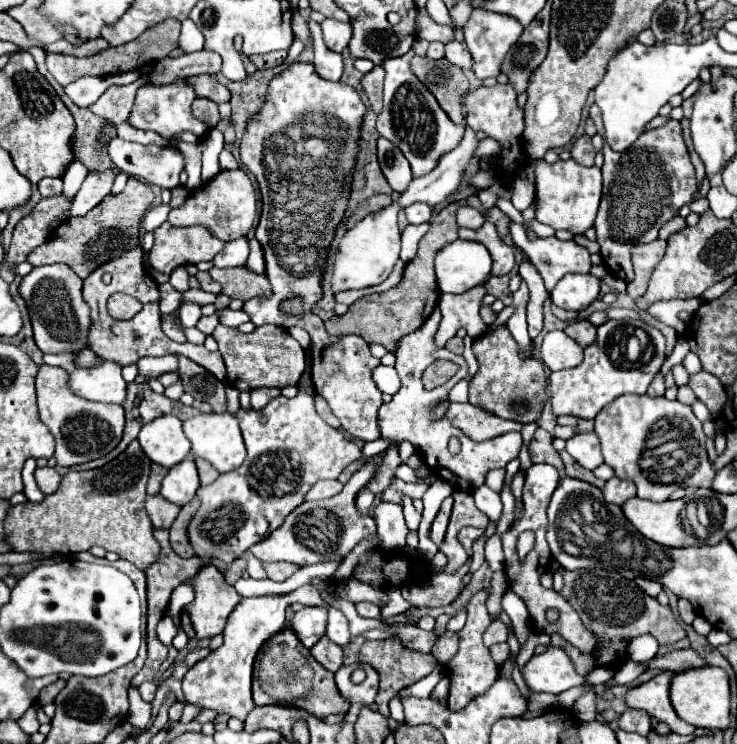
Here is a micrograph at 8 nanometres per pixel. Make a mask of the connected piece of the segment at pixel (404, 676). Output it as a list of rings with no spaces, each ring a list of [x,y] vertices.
[[[389,636],[385,640],[369,640],[363,644],[361,648],[361,662],[365,664],[371,664],[379,676],[381,676],[381,684],[379,684],[379,694],[377,694],[377,706],[379,706],[379,712],[383,716],[389,716],[389,700],[393,696],[399,694],[399,690],[419,682],[421,678],[425,678],[427,674],[431,674],[431,670],[437,666],[437,660],[433,654],[423,654],[419,650],[411,650],[407,648],[397,636]]]

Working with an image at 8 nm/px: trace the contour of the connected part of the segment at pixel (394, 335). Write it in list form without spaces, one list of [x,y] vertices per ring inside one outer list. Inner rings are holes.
[[[477,195],[467,198],[467,200],[459,200],[459,202],[451,202],[447,204],[439,214],[435,214],[431,218],[431,228],[429,232],[421,238],[419,242],[419,252],[417,256],[407,262],[405,266],[405,274],[403,280],[397,284],[397,288],[391,288],[383,294],[371,294],[365,296],[361,300],[357,300],[355,304],[349,306],[349,312],[343,316],[333,316],[325,322],[325,328],[329,334],[333,336],[347,336],[347,334],[357,334],[363,340],[367,340],[369,344],[380,344],[385,346],[389,352],[395,350],[395,340],[399,340],[399,336],[405,336],[407,332],[413,332],[415,328],[419,328],[435,310],[437,302],[439,302],[439,288],[437,288],[437,280],[435,280],[435,270],[433,270],[433,260],[435,254],[445,248],[447,244],[457,240],[457,210],[461,206],[470,206],[481,212],[483,208]]]

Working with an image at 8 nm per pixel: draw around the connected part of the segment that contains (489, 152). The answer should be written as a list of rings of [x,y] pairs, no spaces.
[[[487,137],[479,142],[479,146],[475,151],[475,157],[496,156],[500,152],[500,144],[498,141]]]

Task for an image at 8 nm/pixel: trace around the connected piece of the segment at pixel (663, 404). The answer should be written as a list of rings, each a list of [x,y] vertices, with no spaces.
[[[625,394],[615,398],[611,404],[607,404],[597,416],[595,416],[595,430],[597,436],[601,440],[601,452],[605,458],[605,464],[609,464],[615,470],[615,476],[631,480],[637,486],[637,496],[643,500],[651,500],[651,502],[663,502],[667,500],[667,496],[679,488],[691,488],[691,486],[703,486],[703,482],[713,481],[716,472],[713,470],[710,462],[699,462],[697,470],[693,473],[691,478],[687,478],[683,484],[661,484],[661,482],[653,482],[649,480],[639,466],[641,454],[645,450],[645,440],[647,434],[651,432],[653,424],[659,422],[661,418],[683,418],[691,424],[693,436],[697,440],[703,440],[703,430],[701,430],[701,422],[695,418],[691,406],[681,404],[681,402],[669,402],[665,396],[661,398],[651,398],[647,394],[637,396],[637,394]]]

